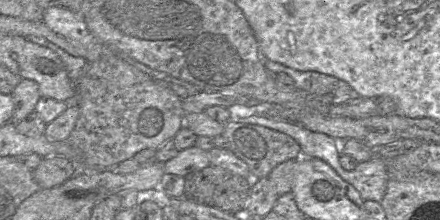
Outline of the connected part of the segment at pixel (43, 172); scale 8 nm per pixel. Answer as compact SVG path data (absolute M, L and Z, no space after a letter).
M63 156L42 158L33 170L33 176L41 189L51 189L64 184L75 175L75 164Z

